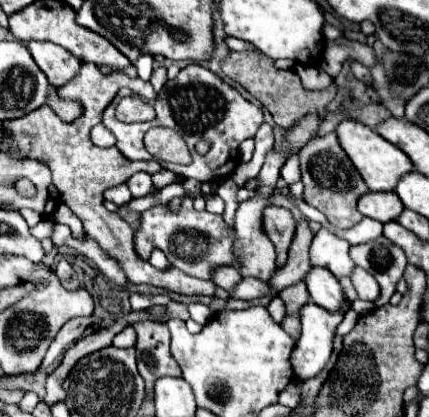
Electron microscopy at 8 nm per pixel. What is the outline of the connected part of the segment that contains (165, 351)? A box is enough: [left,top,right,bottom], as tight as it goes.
[134,321,182,395]

